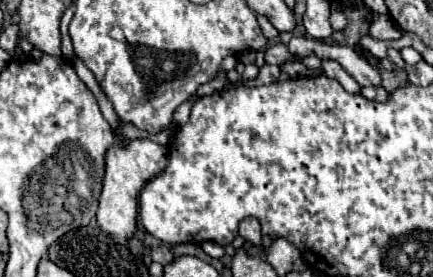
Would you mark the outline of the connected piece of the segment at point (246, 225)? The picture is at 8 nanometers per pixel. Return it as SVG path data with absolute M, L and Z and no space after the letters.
M244 219L244 221L240 223L240 235L242 235L246 241L250 241L254 247L258 247L260 241L262 241L260 223L258 223L256 219Z

